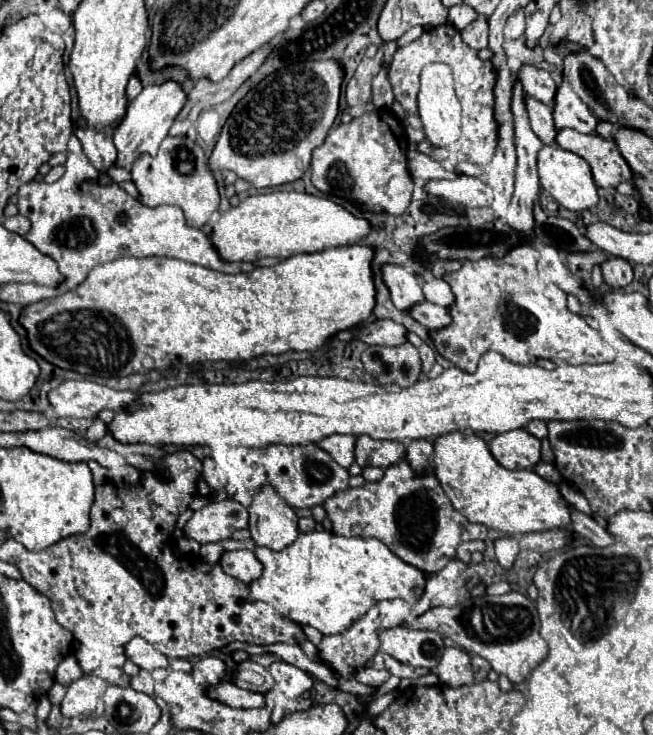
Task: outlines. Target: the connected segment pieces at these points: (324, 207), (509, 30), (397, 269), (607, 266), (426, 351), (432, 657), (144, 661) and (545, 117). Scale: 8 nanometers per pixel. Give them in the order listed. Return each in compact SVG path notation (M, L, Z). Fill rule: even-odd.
M270 192L270 194L252 194L244 198L238 206L230 206L210 228L210 242L226 262L256 262L266 256L276 258L288 258L294 254L304 252L318 252L324 248L334 246L348 246L360 240L368 232L368 222L362 218L354 218L350 212L346 212L342 206L310 194L298 194L298 192Z
M514 12L510 18L508 18L508 24L506 24L506 40L510 38L520 38L522 36L522 12Z
M382 264L382 280L390 292L390 300L398 310L408 310L414 302L424 300L420 282L414 272L400 264Z
M610 256L602 262L602 274L606 284L612 288L624 288L634 280L634 270L630 262L616 256Z
M422 344L418 350L420 350L420 358L422 358L422 376L426 376L430 372L430 368L434 366L434 362L436 362L434 360L434 352L426 344Z
M394 626L380 632L380 652L386 652L412 668L424 666L432 670L442 658L444 642L436 632Z
M134 636L126 644L126 656L132 662L136 662L140 668L146 668L146 670L156 670L156 668L168 668L170 666L168 656L158 652L150 642L146 642L140 636Z
M524 94L524 106L530 118L530 126L534 130L534 134L544 142L544 144L552 144L554 136L556 136L556 128L552 122L552 106L548 106L548 102L540 102L528 94Z

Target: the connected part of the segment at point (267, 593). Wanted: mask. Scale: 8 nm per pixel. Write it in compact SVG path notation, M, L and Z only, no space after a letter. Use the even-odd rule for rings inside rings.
M312 530L302 532L292 544L274 552L266 546L256 546L256 558L262 562L262 574L248 584L250 600L260 600L272 604L274 610L290 618L296 624L310 624L318 628L322 634L338 634L350 626L350 622L362 618L372 604L386 598L414 598L422 594L424 576L414 566L402 562L394 556L386 544L376 538L344 538L328 530Z

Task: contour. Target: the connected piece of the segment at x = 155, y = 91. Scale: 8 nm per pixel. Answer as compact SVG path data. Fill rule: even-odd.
M166 82L166 84L162 84L162 86L146 86L146 88L126 106L124 116L120 118L120 122L118 122L116 128L112 130L112 140L114 140L114 146L116 146L116 150L118 150L118 156L116 156L114 166L116 166L116 168L128 168L128 166L132 166L142 154L156 156L160 142L166 138L168 128L172 126L174 118L178 116L180 108L184 106L184 100L186 100L184 92L182 92L180 86L174 84L174 82Z

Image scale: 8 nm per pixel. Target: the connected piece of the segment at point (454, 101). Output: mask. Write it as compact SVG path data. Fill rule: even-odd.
M432 62L424 66L420 74L420 90L418 90L418 116L422 122L422 132L426 140L436 148L446 148L448 144L460 138L460 102L454 94L452 68L444 62Z

